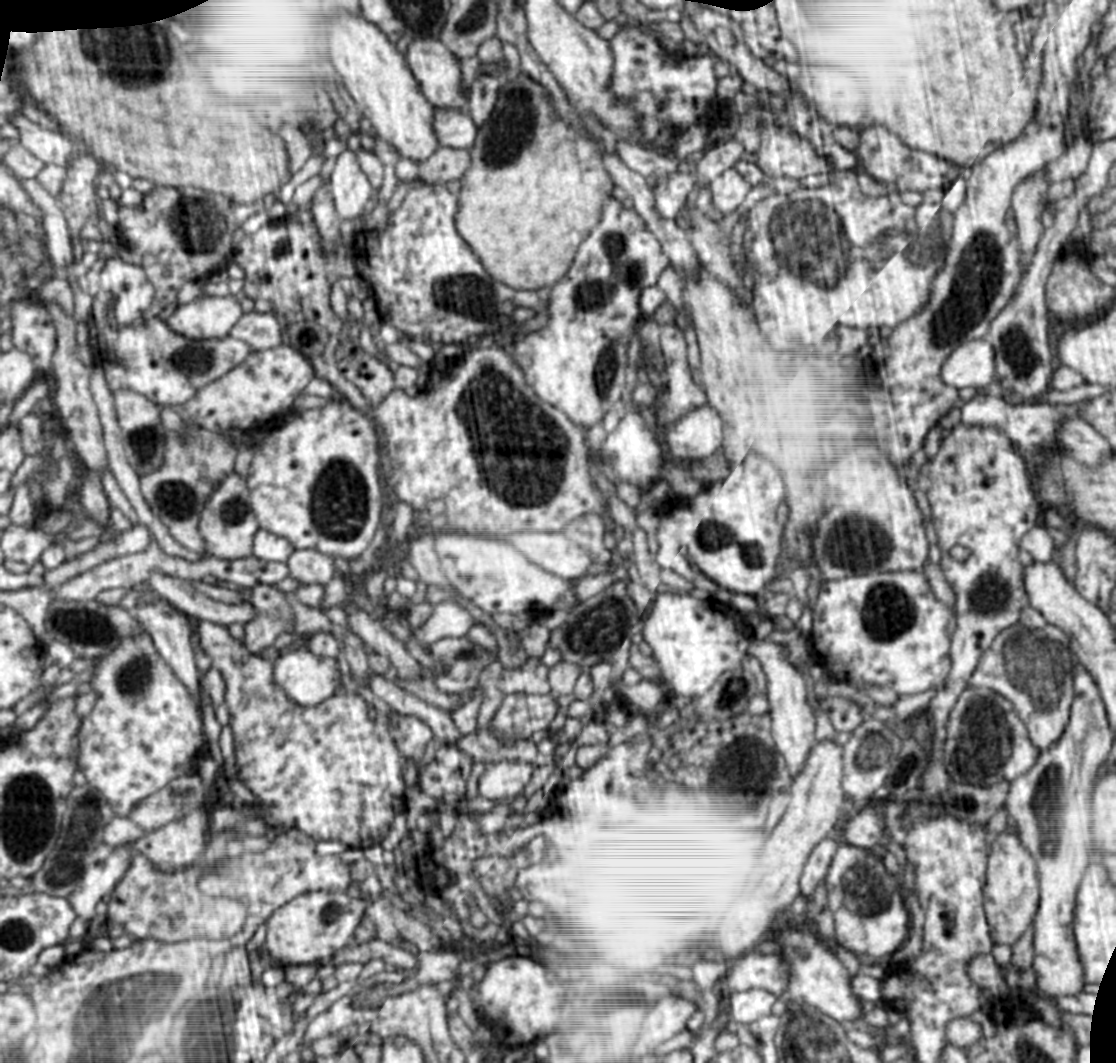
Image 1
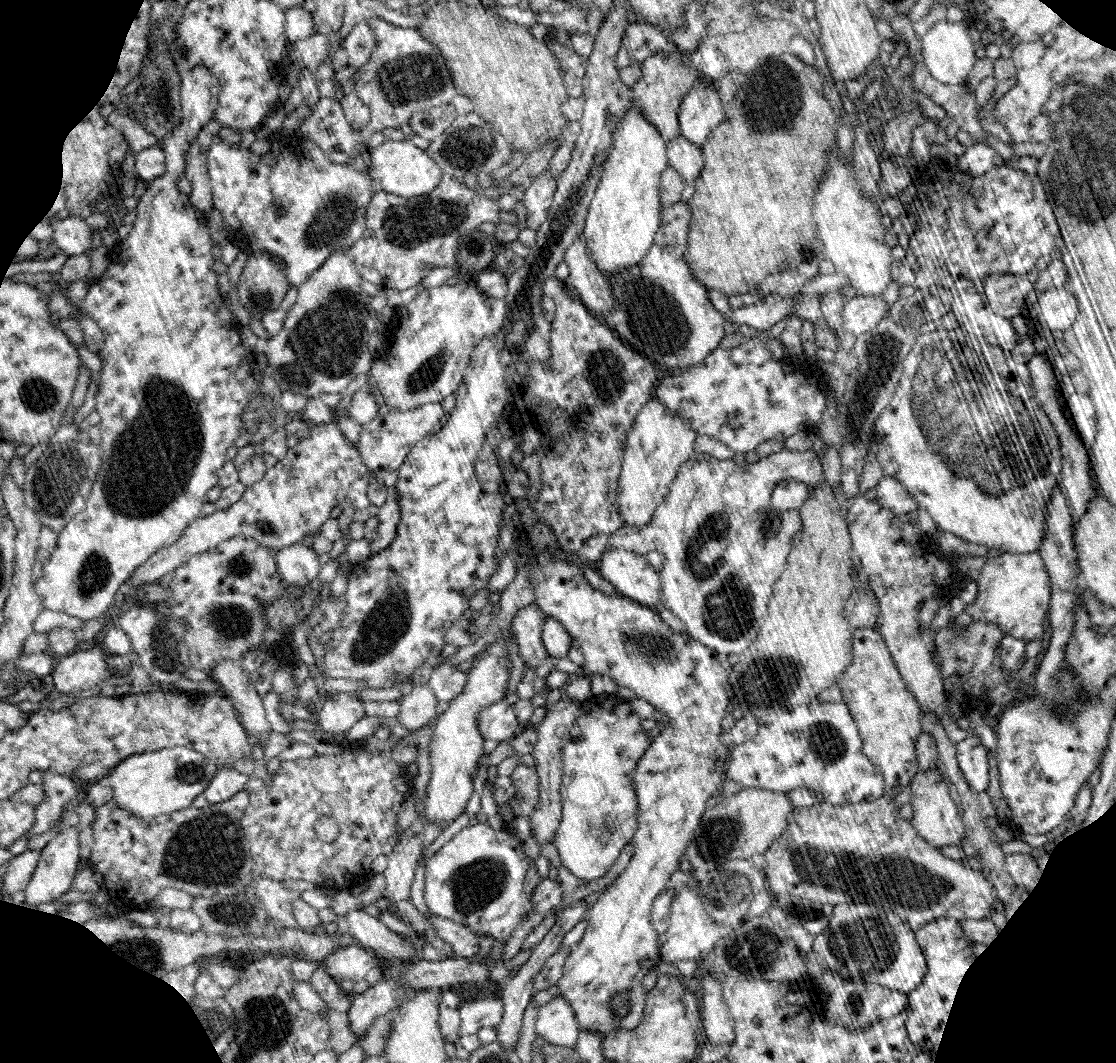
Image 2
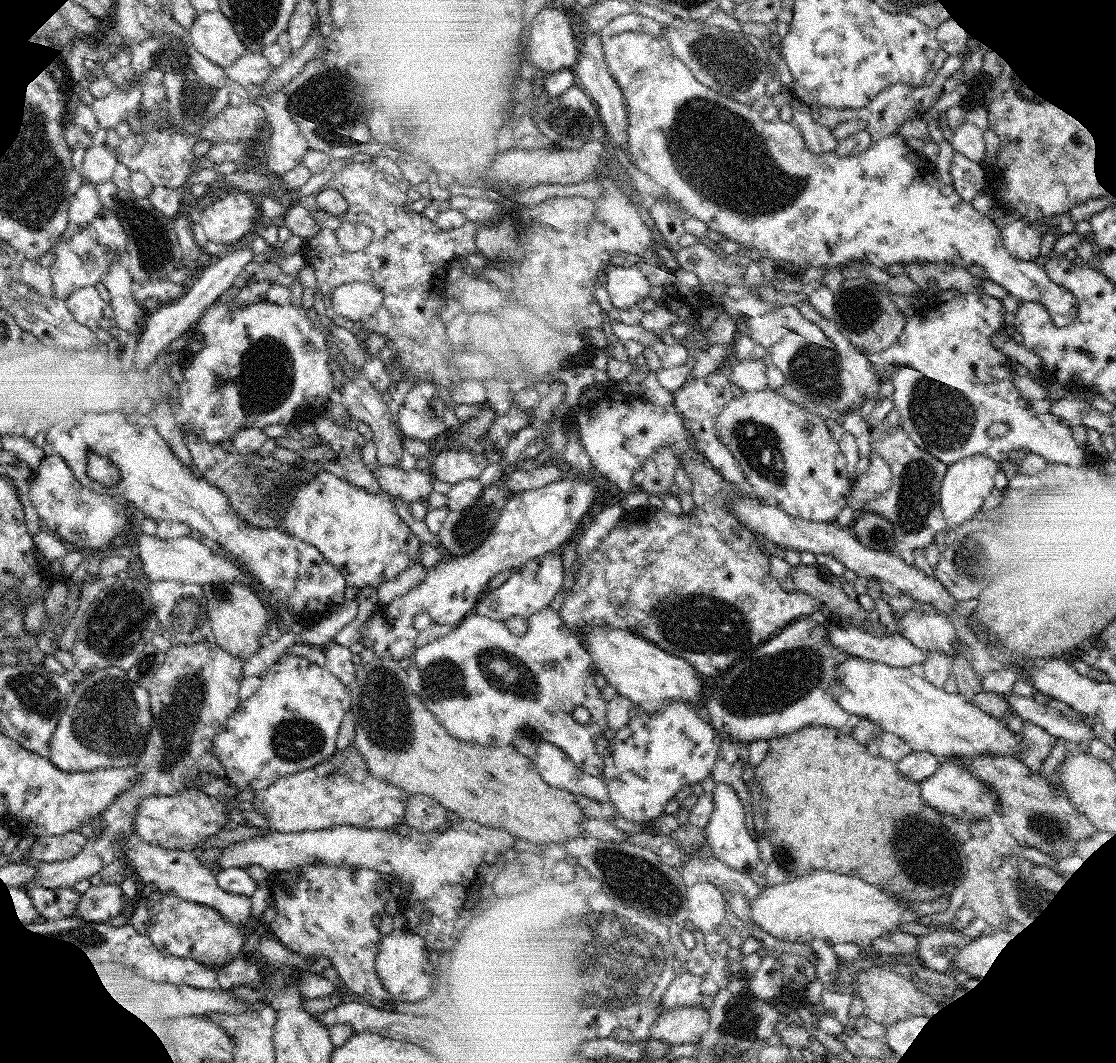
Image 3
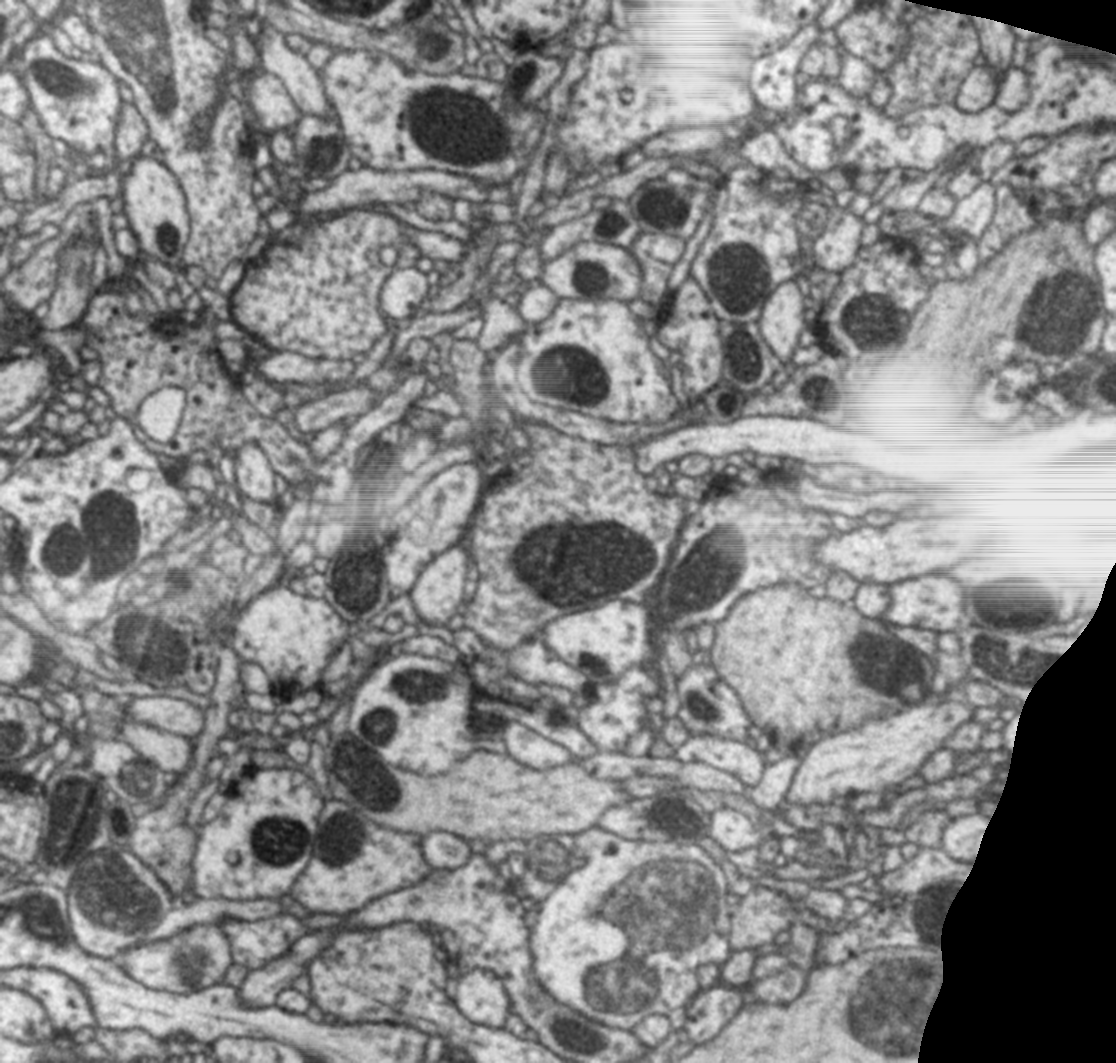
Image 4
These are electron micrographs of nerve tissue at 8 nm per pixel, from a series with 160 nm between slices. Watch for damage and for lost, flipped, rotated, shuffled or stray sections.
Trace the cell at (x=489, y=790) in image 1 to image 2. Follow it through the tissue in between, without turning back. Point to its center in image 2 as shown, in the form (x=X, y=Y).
(x=498, y=723)

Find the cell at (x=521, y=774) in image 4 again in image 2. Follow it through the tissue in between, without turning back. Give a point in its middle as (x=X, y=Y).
(x=803, y=646)

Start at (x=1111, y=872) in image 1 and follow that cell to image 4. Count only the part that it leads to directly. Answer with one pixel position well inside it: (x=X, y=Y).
(x=68, y=1009)

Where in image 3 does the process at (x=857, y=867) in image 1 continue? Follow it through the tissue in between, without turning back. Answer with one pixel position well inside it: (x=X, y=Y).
(x=87, y=521)

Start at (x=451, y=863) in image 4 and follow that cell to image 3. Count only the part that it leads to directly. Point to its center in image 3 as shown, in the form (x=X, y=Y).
(x=422, y=813)

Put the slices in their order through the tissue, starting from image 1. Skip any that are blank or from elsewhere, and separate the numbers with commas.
1, 4, 3, 2

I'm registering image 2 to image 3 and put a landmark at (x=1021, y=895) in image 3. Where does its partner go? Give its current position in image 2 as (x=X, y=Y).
(x=777, y=3)

